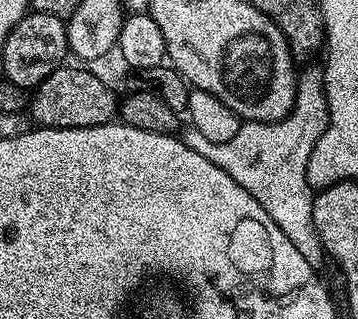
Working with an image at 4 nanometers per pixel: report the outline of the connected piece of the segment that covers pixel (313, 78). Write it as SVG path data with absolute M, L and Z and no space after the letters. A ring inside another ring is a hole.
M321 67L301 69L298 72L298 89L292 110L282 120L271 124L258 124L254 120L242 123L240 130L229 142L208 142L200 130L192 126L181 129L180 139L196 154L208 158L212 166L220 166L232 182L244 186L260 206L280 226L288 242L304 254L308 266L321 269L326 260L318 231L314 229L312 206L316 195L315 189L308 182L308 158L312 158L312 150L316 142L320 142L320 134L324 134L330 125L328 114L328 94L324 82L324 71ZM186 128L186 129L185 129Z

